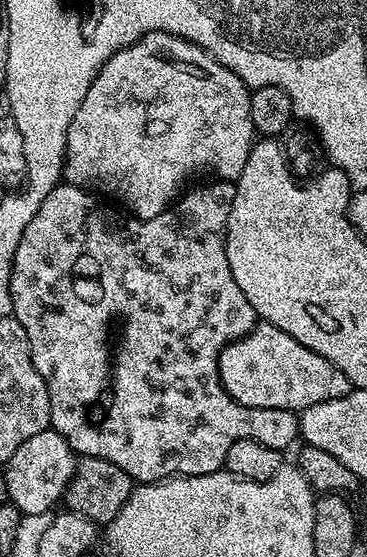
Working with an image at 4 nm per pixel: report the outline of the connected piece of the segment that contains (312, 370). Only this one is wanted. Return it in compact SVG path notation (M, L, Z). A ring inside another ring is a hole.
M264 321L258 322L243 338L228 343L217 364L225 392L239 405L248 407L300 413L311 405L343 397L351 390L348 377L331 365L327 357L307 349L307 345L299 345L295 337Z

